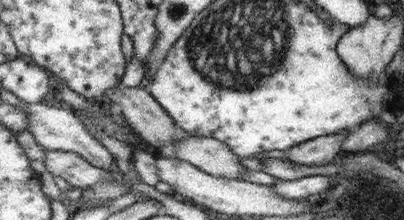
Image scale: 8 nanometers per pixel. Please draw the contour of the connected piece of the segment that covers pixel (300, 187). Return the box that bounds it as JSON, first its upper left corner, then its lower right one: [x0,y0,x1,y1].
[270,175,331,200]

